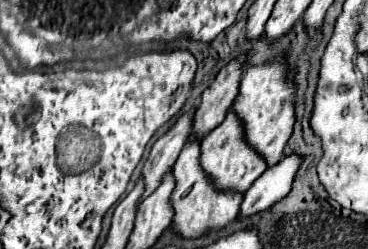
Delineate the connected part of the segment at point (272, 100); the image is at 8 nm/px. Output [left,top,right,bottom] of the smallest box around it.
[232,61,294,167]

